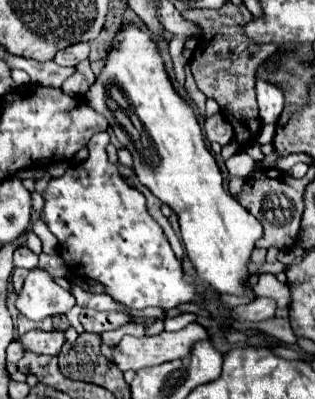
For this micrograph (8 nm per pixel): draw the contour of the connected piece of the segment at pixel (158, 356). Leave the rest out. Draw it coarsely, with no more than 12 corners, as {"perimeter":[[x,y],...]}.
{"perimeter":[[198,323],[154,337],[128,335],[110,361],[138,371],[190,355]]}

